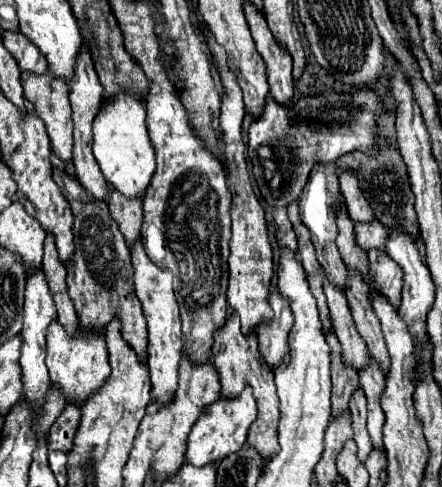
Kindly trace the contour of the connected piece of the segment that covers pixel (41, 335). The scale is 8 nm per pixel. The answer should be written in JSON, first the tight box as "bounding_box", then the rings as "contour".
{"bounding_box":[22,269,56,407],"contour":[[[36,269],[30,273],[28,283],[26,283],[26,301],[24,301],[24,325],[22,325],[22,335],[24,335],[24,345],[22,345],[22,381],[24,381],[24,399],[34,403],[34,407],[44,399],[46,389],[50,385],[48,369],[46,369],[46,327],[50,321],[56,317],[54,313],[54,299],[50,297],[50,287],[46,285],[46,277],[42,269]]]}

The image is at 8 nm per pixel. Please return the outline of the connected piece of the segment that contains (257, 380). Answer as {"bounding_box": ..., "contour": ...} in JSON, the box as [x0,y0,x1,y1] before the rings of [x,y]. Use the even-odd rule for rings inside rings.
{"bounding_box":[212,313,278,459],"contour":[[[234,313],[226,319],[226,325],[214,333],[214,345],[212,345],[212,357],[214,357],[214,367],[218,369],[220,375],[220,385],[222,385],[222,397],[236,397],[246,385],[252,385],[254,397],[258,401],[258,417],[252,423],[248,431],[248,443],[258,449],[258,453],[268,459],[272,453],[278,451],[278,441],[276,441],[276,423],[278,423],[278,397],[276,397],[276,387],[274,387],[274,373],[266,365],[260,349],[258,349],[258,339],[256,331],[244,335],[240,331],[240,321],[234,317]]]}

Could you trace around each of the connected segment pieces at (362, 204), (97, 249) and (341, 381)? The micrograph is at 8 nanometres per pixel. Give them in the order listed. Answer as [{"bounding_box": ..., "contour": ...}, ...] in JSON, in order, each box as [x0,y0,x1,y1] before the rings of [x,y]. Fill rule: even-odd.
[{"bounding_box":[340,169,374,221],"contour":[[[346,169],[340,173],[340,191],[346,199],[348,213],[354,221],[370,221],[374,217],[370,209],[370,201],[366,201],[360,185],[358,185],[358,175],[354,169]]]},{"bounding_box":[54,169,146,359],"contour":[[[54,169],[54,181],[60,187],[62,195],[68,199],[74,213],[74,253],[66,263],[66,283],[68,293],[74,301],[80,327],[86,329],[104,329],[114,317],[122,321],[122,337],[132,345],[140,359],[146,357],[146,317],[142,305],[134,293],[134,269],[130,263],[130,249],[122,237],[118,223],[110,217],[108,205],[98,201],[94,195],[72,177],[68,171]]]},{"bounding_box":[326,331,358,417],"contour":[[[330,331],[326,335],[328,345],[332,347],[330,353],[330,377],[332,377],[332,417],[340,417],[348,413],[350,397],[354,395],[354,389],[358,389],[358,373],[344,367],[340,359],[340,343],[336,335]]]}]

